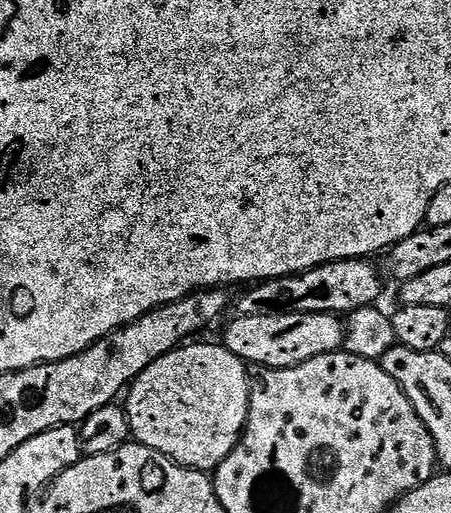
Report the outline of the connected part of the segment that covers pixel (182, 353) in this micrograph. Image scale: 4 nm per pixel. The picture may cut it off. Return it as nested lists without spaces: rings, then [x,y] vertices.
[[[186,342],[163,354],[163,358],[151,362],[151,366],[147,366],[147,370],[143,370],[143,374],[136,376],[129,385],[123,407],[129,419],[132,439],[136,443],[153,448],[184,468],[195,468],[209,474],[221,465],[223,458],[227,458],[227,454],[231,454],[241,440],[249,409],[251,372],[245,361],[231,354],[224,343],[193,343],[197,342]]]

